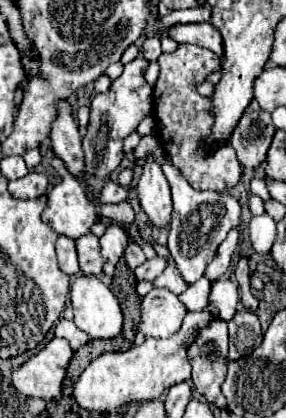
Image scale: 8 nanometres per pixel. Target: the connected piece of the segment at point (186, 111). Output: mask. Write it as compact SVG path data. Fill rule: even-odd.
M180 44L176 52L162 54L158 58L158 64L160 76L158 90L154 86L154 118L164 152L194 190L222 192L236 186L242 176L242 166L232 146L218 146L212 156L206 156L204 152L204 138L210 134L212 126L212 106L210 98L204 98L194 90L196 84L204 82L210 72L220 70L220 56L194 44Z

